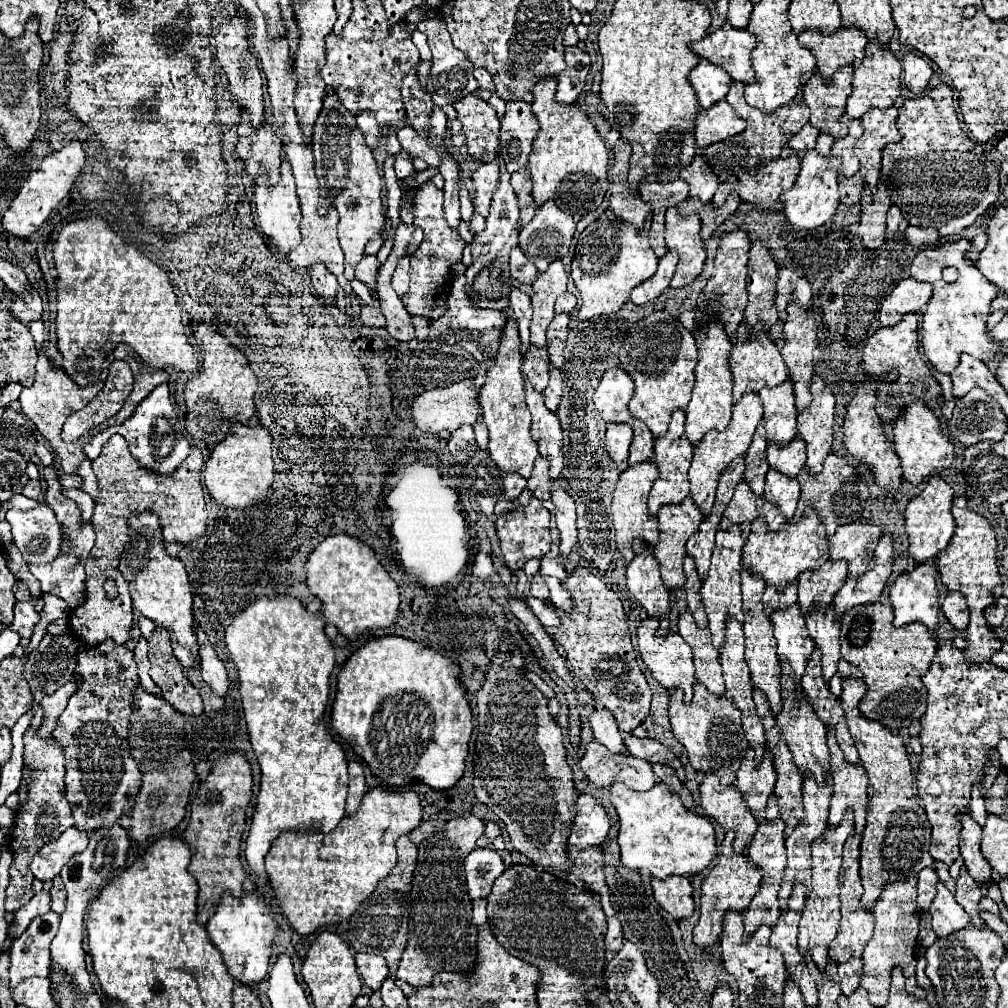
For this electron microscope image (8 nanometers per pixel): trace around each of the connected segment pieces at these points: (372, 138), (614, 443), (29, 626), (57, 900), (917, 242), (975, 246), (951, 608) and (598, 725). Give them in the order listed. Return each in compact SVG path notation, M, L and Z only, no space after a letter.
M363 112L363 114L359 114L359 116L357 116L357 126L359 126L361 134L365 136L365 144L367 144L371 150L375 150L377 144L379 144L379 140L381 140L381 136L379 136L379 124L377 124L377 120L375 120L375 114L373 114L373 112Z
M609 424L607 426L607 452L613 462L623 462L629 456L629 444L633 440L633 432L629 424Z
M27 600L27 602L17 602L15 604L15 616L13 616L13 622L7 624L7 628L15 630L21 638L31 638L33 634L33 628L35 624L39 622L39 612L35 610L35 604L33 600Z
M61 876L53 878L53 888L51 888L51 908L61 914L65 910L65 886L61 882Z
M909 226L907 230L905 230L905 234L903 234L903 240L907 240L911 246L921 246L921 244L937 244L937 246L941 246L943 244L943 238L939 236L939 232L935 230L935 228L923 228L923 230L919 230L919 228L915 228L915 226Z
M981 233L976 235L973 239L971 239L971 252L969 252L969 258L975 262L977 260L977 254L983 250L987 243L987 235L986 233Z
M949 592L947 598L943 600L943 614L947 616L947 620L955 628L959 628L959 630L967 628L967 624L969 624L969 606L965 602L965 596L961 592Z
M595 708L589 716L589 724L593 730L593 736L597 742L601 742L605 748L609 748L611 752L627 752L623 746L623 738L621 732L615 724L615 718L609 710L605 708Z

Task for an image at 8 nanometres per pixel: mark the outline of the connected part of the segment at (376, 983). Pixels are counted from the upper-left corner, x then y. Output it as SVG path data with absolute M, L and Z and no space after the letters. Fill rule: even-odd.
M355 954L355 964L359 968L359 976L363 978L363 982L373 990L379 990L383 980L389 976L389 970L387 970L383 956Z

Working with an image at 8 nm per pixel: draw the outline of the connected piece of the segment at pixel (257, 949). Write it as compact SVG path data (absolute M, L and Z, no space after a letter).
M251 892L243 898L233 898L231 894L223 894L217 912L207 922L207 932L213 946L221 950L223 962L233 980L237 984L257 988L265 978L265 974L269 972L271 944L277 936L277 920L273 916L273 910L263 902L263 898L257 892Z

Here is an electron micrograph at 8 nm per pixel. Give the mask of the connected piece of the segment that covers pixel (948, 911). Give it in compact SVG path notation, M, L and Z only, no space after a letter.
M941 880L937 882L937 898L933 900L929 912L933 916L933 930L939 938L945 938L971 924L969 914L963 910L963 906L955 900L955 894L949 892Z

